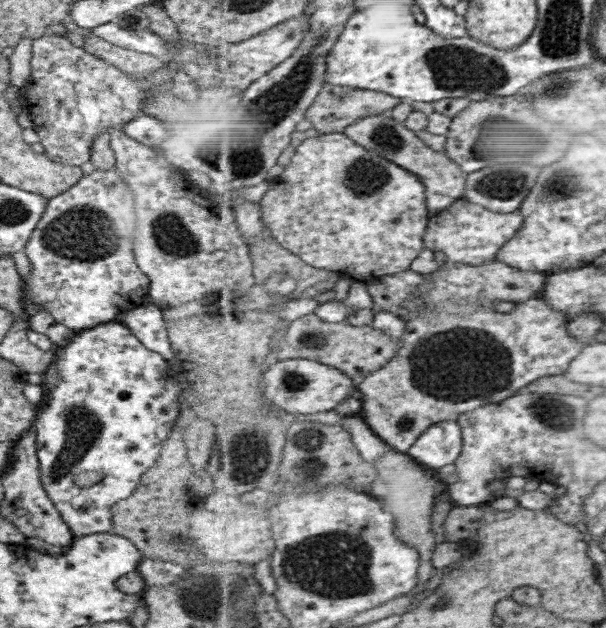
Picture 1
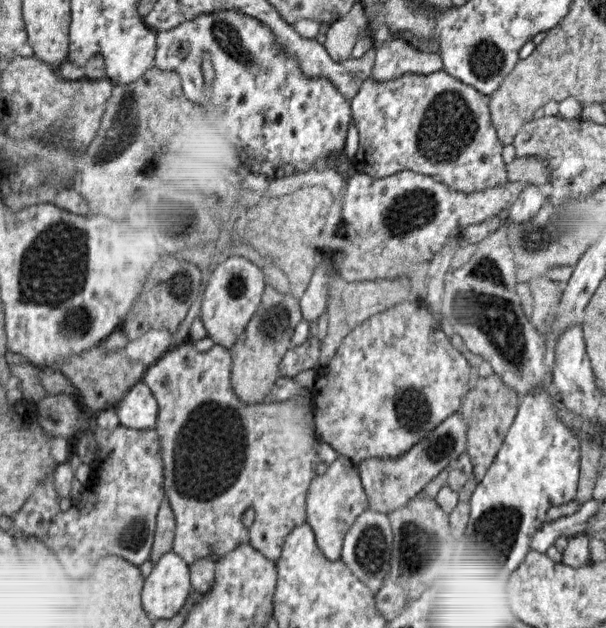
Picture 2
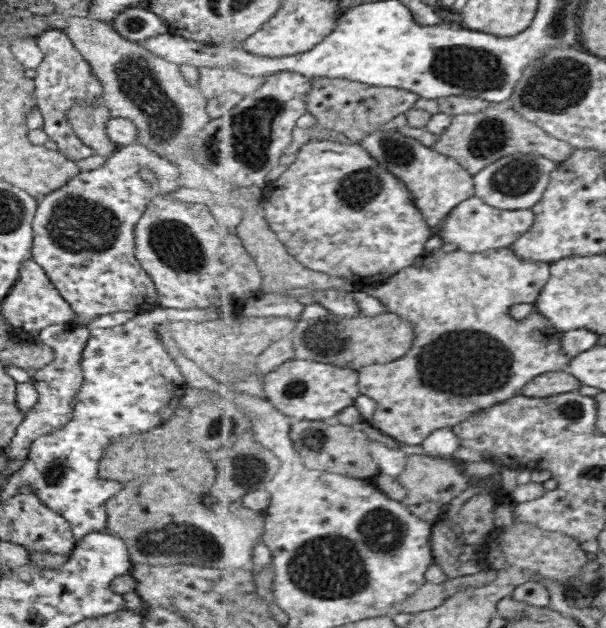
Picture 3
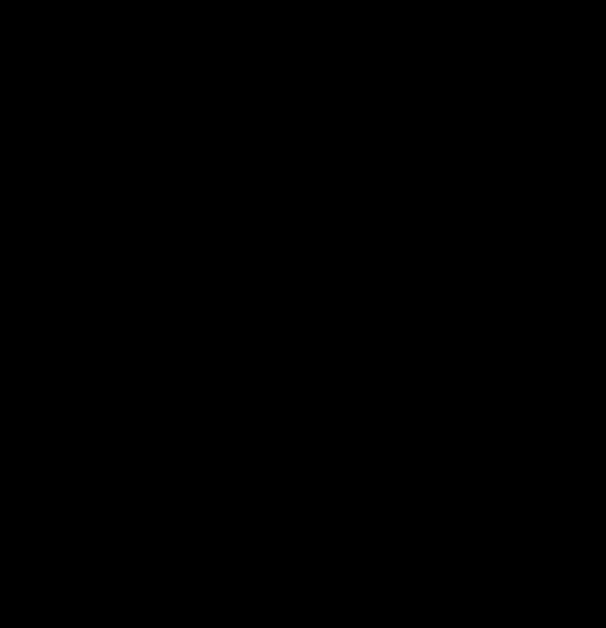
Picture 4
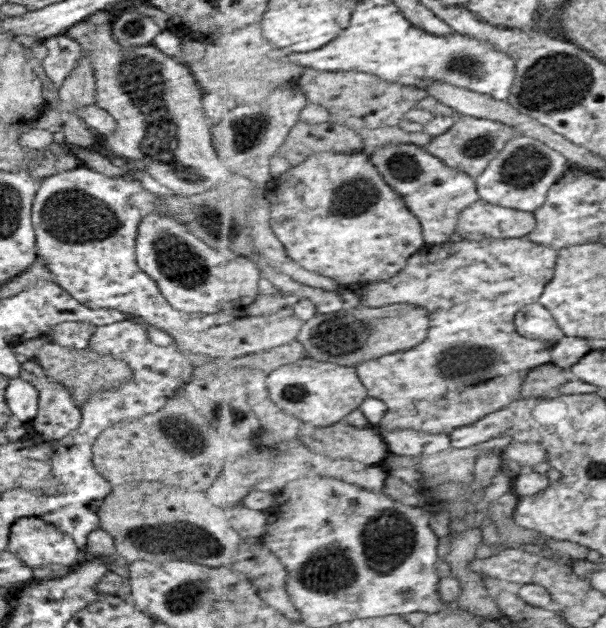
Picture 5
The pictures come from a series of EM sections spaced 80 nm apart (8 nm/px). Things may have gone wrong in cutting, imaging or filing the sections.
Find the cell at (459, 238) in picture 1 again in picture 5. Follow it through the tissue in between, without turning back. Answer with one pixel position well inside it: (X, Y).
(484, 220)

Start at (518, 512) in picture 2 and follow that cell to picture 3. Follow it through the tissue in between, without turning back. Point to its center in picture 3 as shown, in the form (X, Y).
(379, 44)

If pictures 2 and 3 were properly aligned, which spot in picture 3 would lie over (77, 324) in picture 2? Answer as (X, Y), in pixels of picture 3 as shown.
(378, 527)

